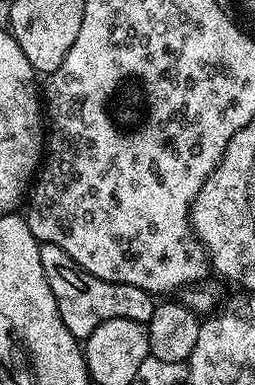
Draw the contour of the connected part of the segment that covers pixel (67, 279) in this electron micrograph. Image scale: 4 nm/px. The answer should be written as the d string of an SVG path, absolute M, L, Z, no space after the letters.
M40 244L42 257L42 273L46 273L46 282L50 284L50 293L54 293L54 301L58 301L58 313L62 313L62 321L66 329L75 339L85 340L102 325L102 321L129 319L147 325L150 317L154 317L157 300L152 292L138 289L138 285L111 283L102 281L102 277L94 277L94 273L86 273L66 253L66 249L58 249L58 245Z

